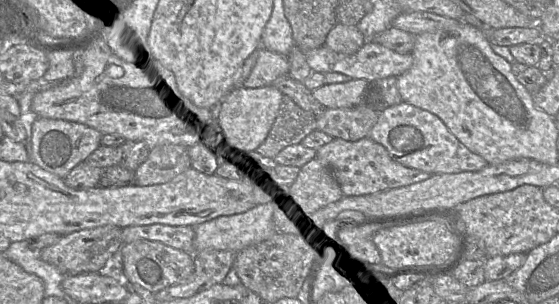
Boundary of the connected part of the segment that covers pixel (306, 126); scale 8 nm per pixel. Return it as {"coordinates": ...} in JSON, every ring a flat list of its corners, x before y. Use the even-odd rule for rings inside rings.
{"coordinates":[[288,95,282,96,277,116,258,152,278,156,286,146,300,143,316,128,316,115,301,108]]}

